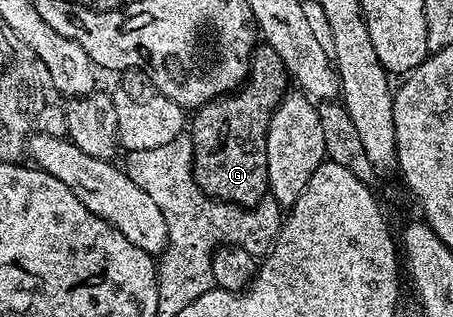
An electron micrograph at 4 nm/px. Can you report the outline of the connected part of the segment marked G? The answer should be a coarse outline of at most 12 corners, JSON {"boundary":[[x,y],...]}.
{"boundary":[[262,43],[241,86],[188,125],[208,196],[267,196],[268,123],[287,91]]}

